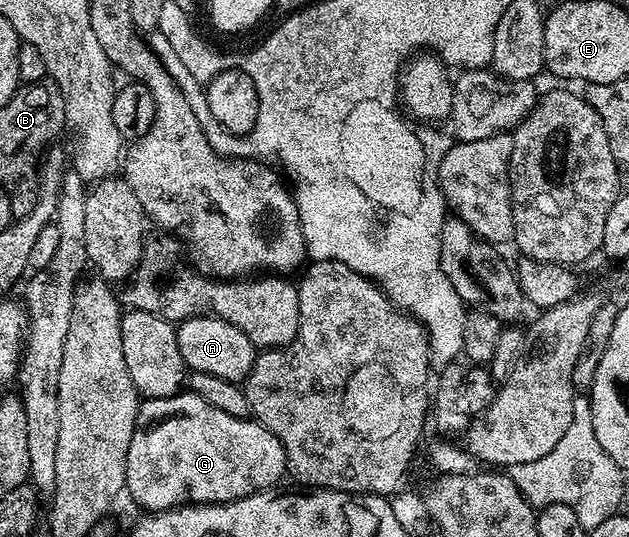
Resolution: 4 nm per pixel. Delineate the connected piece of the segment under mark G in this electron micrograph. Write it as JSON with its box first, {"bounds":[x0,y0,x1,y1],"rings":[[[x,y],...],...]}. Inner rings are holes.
{"bounds":[125,391,287,513],"rings":[[[183,391],[171,397],[147,397],[138,406],[136,427],[132,431],[132,444],[128,446],[125,492],[128,494],[128,497],[130,493],[131,499],[136,504],[143,505],[143,510],[161,513],[164,509],[176,509],[180,505],[227,505],[229,501],[239,501],[245,497],[251,497],[254,493],[264,493],[273,490],[273,485],[282,476],[285,478],[287,473],[286,452],[280,443],[280,439],[276,439],[276,435],[272,435],[272,431],[265,429],[256,420],[228,415],[227,412],[220,411],[219,408],[206,402],[205,399],[194,392]]]}

